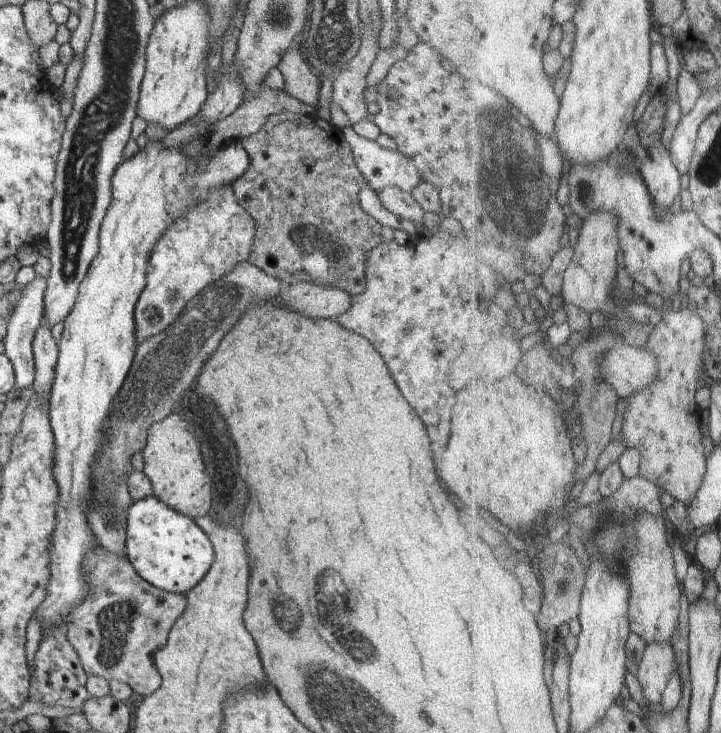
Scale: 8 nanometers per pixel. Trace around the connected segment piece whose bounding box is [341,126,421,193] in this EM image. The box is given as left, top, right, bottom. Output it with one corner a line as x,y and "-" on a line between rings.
352,126
346,127
341,133
350,143
358,172
362,173
362,176
366,179
366,184
371,189
380,192
383,188
394,188
396,186
396,188
401,188
402,192
410,193
420,182
421,176
415,162
407,156
404,156
400,151
382,148
376,141
371,141
358,135
352,129

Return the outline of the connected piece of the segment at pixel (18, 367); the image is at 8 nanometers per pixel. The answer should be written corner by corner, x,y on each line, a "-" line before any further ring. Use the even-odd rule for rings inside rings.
35,278
24,289
23,295
17,302
11,318
8,319
7,331
4,339
5,355
10,359
15,372
16,388
32,386
35,379
33,359
33,340
37,328
41,325
44,312
44,293
47,287
47,278

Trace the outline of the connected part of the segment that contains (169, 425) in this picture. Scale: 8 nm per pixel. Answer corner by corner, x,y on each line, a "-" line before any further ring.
173,412
172,415
167,416
159,423
154,423
148,429
146,446
143,449
145,460
143,471
152,483
153,495
156,498
159,498
166,506
173,508
176,512
181,512
195,520
198,516
208,515
208,510
212,506
212,480
206,472
206,466
202,461
199,443
186,426
188,422
184,422
176,414
178,412

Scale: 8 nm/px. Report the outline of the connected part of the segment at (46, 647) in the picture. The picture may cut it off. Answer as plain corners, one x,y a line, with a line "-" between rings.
54,625
53,629
43,630
43,637
34,658
34,676
29,686
28,700
72,708
82,706
90,697
85,685
88,676
78,653
68,642
66,625

